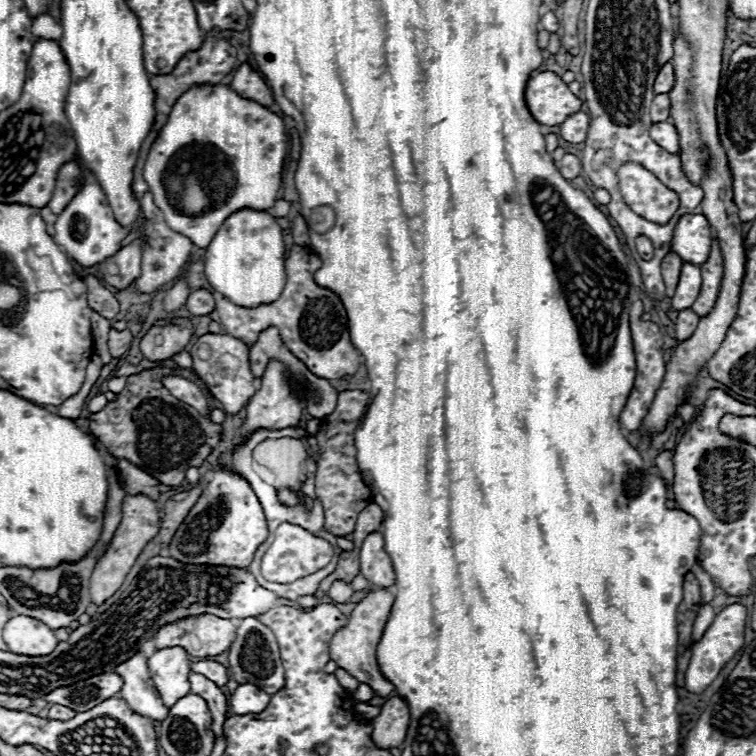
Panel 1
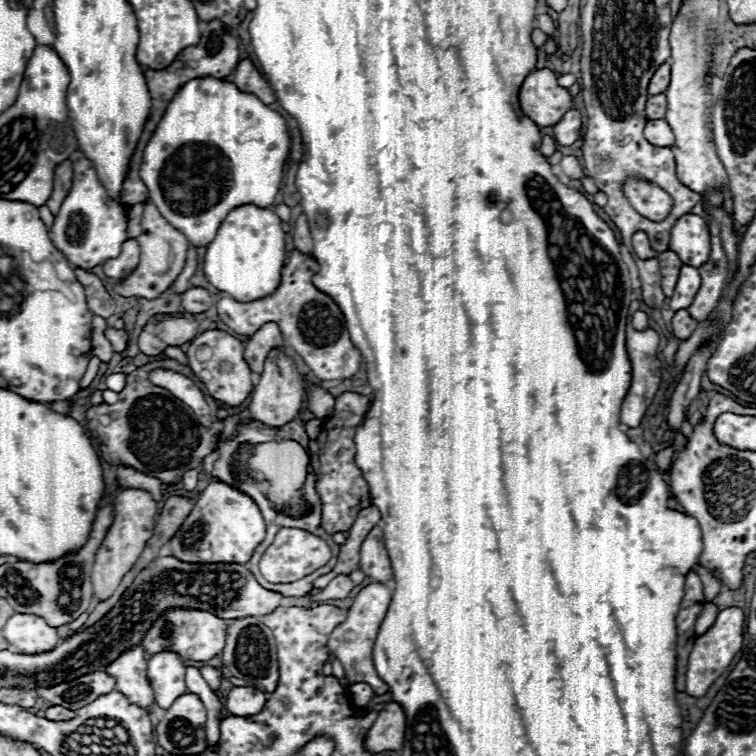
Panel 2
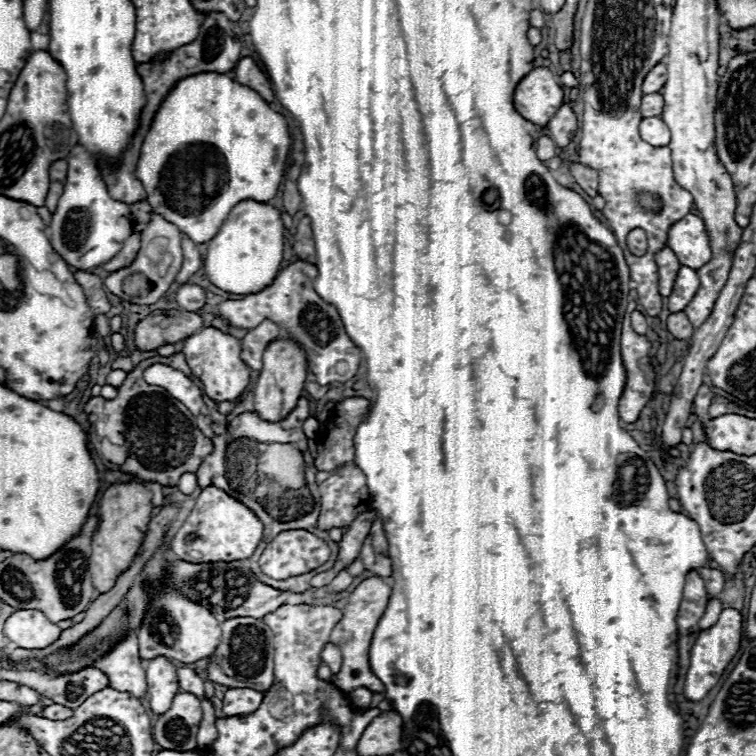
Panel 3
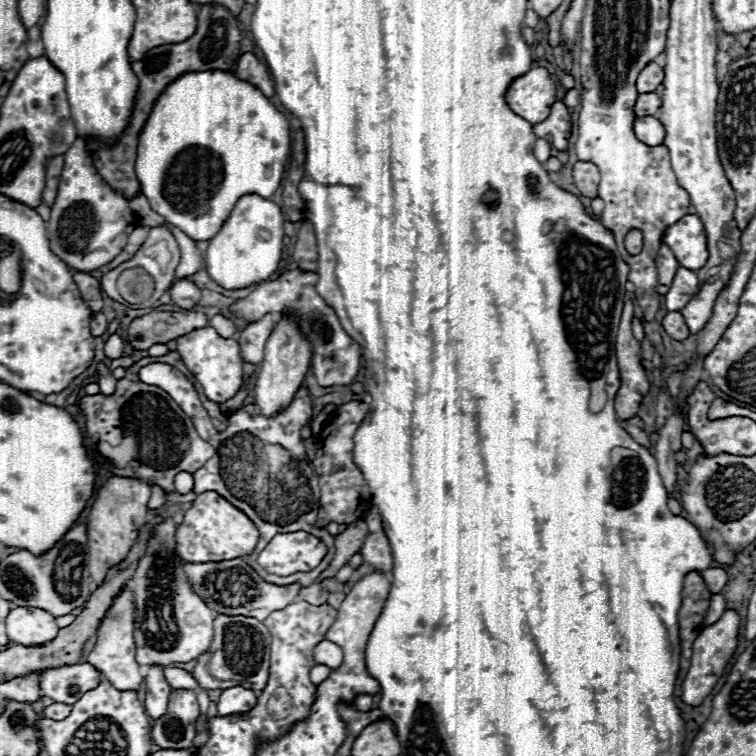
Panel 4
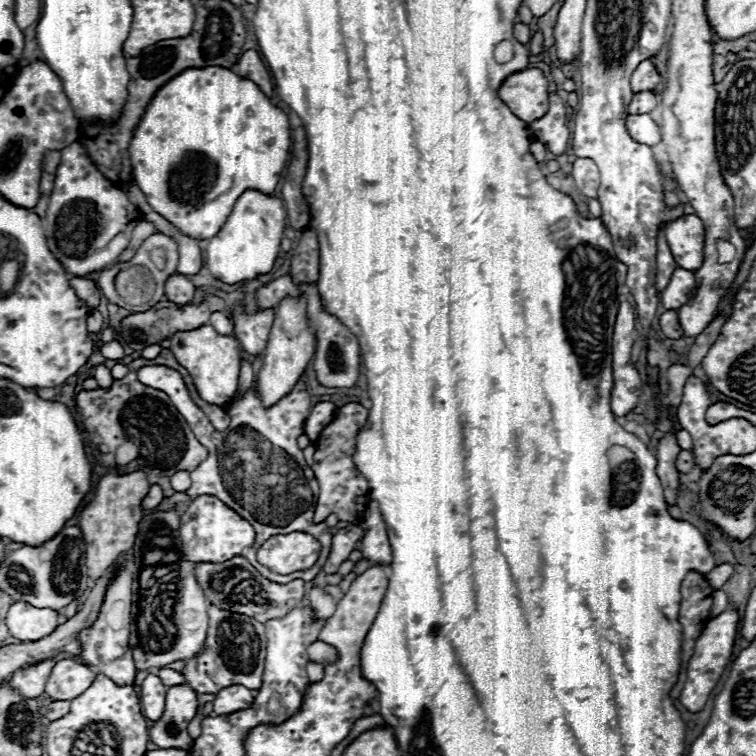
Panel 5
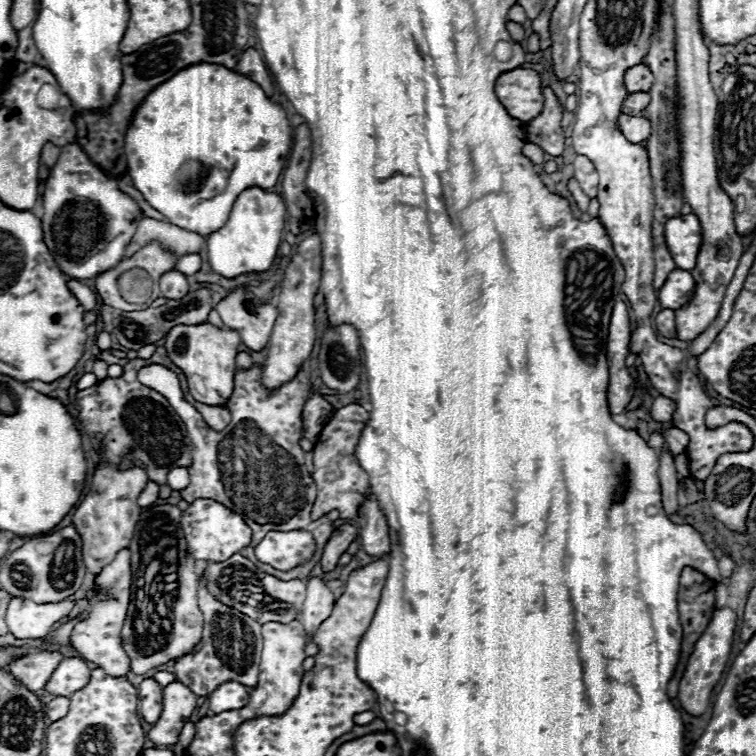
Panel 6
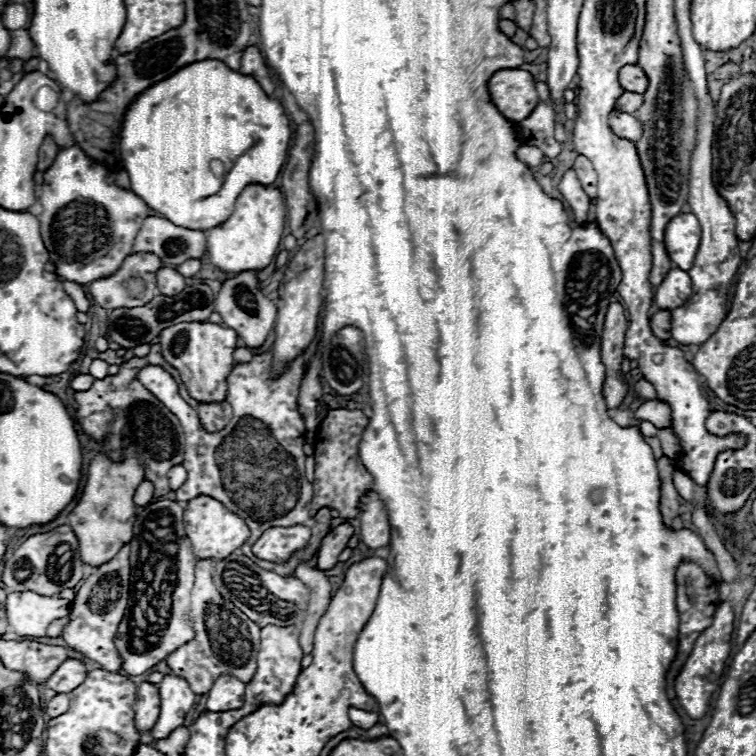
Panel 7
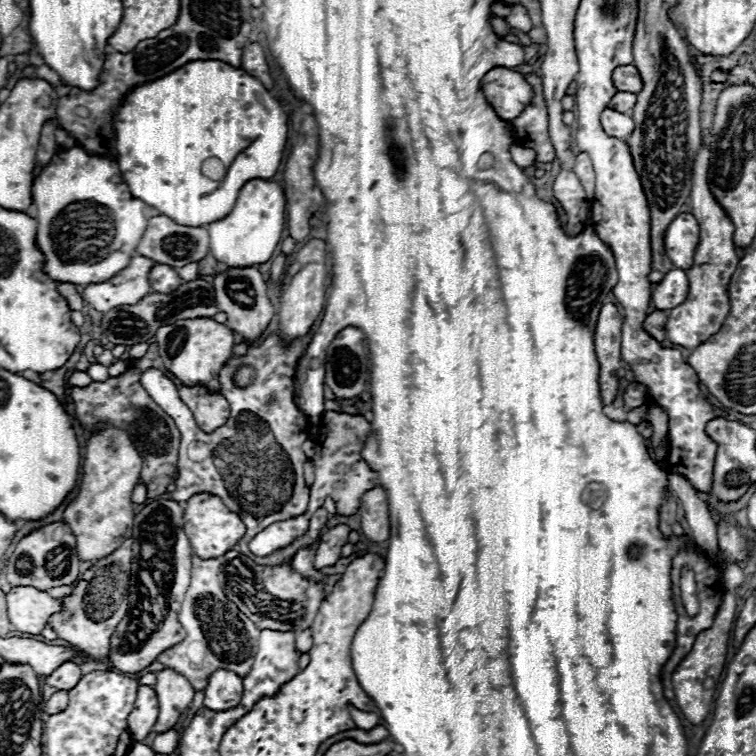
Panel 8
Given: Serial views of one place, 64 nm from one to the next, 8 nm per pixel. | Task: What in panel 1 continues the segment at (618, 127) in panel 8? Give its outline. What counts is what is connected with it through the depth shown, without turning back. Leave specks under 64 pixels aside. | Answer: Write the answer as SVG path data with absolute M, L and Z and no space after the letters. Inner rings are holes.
M654 122L650 126L650 136L656 144L660 144L664 150L672 152L672 154L678 154L678 134L676 134L676 128L674 124L670 122Z

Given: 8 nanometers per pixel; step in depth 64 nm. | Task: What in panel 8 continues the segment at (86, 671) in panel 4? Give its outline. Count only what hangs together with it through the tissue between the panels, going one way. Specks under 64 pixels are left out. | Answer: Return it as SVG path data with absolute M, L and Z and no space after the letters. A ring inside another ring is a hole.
M64 662L50 676L46 676L44 682L48 686L54 686L56 690L70 690L70 688L74 688L78 684L80 678L82 678L80 668L74 662Z

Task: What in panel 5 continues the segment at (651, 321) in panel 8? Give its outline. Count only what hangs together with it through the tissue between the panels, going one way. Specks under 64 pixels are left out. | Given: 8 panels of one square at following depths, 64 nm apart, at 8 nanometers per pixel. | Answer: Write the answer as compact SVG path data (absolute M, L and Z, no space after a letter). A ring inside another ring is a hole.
M666 310L662 316L660 316L660 320L658 320L658 324L660 324L660 330L662 330L662 334L666 336L666 338L682 338L682 328L680 328L680 324L678 324L678 314L676 314L676 310Z

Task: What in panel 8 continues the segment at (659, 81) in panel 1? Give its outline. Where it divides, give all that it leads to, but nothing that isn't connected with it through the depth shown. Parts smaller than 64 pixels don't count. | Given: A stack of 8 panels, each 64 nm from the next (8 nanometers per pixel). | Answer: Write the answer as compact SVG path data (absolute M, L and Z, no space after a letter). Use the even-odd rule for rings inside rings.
M632 64L616 68L612 72L612 84L620 92L640 92L640 88L642 88L640 74L636 72L636 66L632 66Z

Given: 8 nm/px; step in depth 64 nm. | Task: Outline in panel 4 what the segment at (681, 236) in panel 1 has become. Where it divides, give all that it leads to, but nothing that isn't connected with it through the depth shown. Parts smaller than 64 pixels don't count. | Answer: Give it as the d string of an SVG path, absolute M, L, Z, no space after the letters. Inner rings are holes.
M686 214L676 224L668 226L664 242L672 248L678 264L684 264L684 268L692 268L696 272L708 260L704 226L696 214Z

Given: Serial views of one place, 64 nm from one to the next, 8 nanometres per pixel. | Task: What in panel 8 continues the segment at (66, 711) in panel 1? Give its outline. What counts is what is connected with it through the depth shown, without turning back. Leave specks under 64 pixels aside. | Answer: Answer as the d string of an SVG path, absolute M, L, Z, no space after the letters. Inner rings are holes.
M58 690L58 692L54 692L50 696L48 702L44 702L44 708L42 710L46 714L56 714L56 712L62 712L66 706L68 706L68 692Z

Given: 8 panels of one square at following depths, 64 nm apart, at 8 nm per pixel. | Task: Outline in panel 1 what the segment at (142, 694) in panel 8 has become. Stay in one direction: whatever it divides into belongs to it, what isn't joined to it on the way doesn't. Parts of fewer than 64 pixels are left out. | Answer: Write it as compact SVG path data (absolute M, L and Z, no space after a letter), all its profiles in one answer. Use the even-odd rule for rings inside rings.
M174 646L154 652L148 658L148 670L156 690L160 692L160 698L164 700L164 706L170 708L176 704L176 700L190 692L190 662L184 648Z

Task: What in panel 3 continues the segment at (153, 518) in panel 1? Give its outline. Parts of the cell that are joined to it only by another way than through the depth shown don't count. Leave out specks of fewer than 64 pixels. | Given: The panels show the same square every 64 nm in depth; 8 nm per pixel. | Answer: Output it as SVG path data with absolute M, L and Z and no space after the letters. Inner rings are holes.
M114 482L110 484L98 502L98 528L92 536L92 556L88 560L88 570L92 574L94 588L106 592L114 586L118 574L122 574L134 560L136 550L148 530L152 512L152 492L142 482Z

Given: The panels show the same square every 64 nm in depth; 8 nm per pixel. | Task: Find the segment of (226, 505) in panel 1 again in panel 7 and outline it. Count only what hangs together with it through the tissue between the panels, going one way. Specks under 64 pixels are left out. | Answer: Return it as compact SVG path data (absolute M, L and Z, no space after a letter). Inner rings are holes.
M198 496L188 502L188 506L184 510L184 530L192 542L194 556L200 560L206 560L206 558L222 560L222 558L230 556L236 548L240 548L246 542L246 538L250 536L250 530L244 524L244 520L238 514L230 512L216 498L210 498L210 496Z

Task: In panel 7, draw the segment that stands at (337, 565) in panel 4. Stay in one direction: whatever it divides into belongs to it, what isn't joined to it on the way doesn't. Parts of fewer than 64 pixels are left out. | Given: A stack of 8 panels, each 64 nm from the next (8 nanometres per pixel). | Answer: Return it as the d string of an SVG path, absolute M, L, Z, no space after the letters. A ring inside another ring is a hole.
M340 524L334 530L330 530L320 542L320 548L316 554L316 566L320 570L334 568L338 564L340 552L346 548L352 534L354 534L354 528L350 524Z

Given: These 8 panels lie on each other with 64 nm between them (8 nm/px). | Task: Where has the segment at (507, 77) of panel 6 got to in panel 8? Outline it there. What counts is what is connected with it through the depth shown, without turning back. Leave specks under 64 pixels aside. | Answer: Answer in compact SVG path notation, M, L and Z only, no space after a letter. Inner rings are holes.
M492 68L486 72L480 88L486 96L486 102L506 122L514 120L528 106L534 94L524 76L508 68Z

